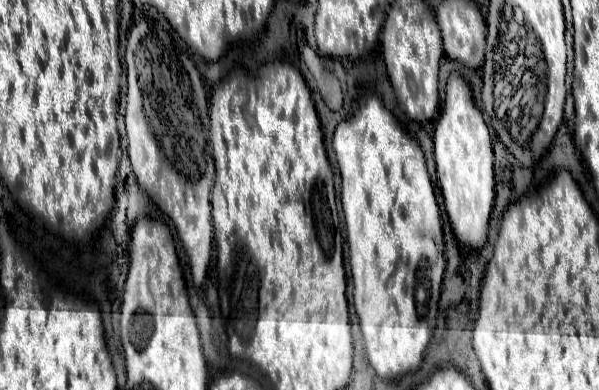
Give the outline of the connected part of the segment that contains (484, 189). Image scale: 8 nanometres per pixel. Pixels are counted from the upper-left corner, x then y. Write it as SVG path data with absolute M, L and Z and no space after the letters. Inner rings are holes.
M451 73L447 81L445 101L443 101L441 117L435 125L433 143L435 143L437 177L455 237L463 245L479 249L487 241L487 225L495 199L493 145L483 113L475 105L473 91L459 73Z

